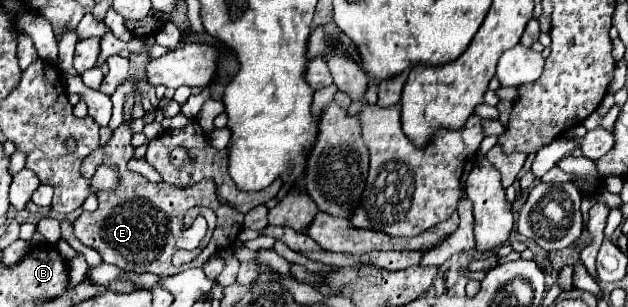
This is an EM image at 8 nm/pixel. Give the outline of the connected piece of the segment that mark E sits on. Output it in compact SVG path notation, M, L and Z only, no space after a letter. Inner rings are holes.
M125 121L119 129L113 131L113 135L105 147L99 147L91 155L85 157L85 161L81 165L81 175L85 179L91 179L99 165L113 165L119 173L119 187L113 193L109 193L109 191L97 191L95 193L99 199L97 211L95 213L83 213L73 223L77 239L83 245L95 249L105 263L117 265L119 269L131 271L137 275L155 273L159 277L177 275L189 267L201 267L215 251L229 249L237 241L237 235L243 227L243 215L239 211L235 211L233 207L219 203L219 199L215 195L215 185L211 181L201 181L201 183L195 183L189 187L171 187L169 183L163 183L163 181L161 183L149 183L139 173L129 171L127 161L133 157L131 135L133 135L131 123ZM195 205L203 205L203 207L213 209L217 215L217 227L215 227L215 233L211 237L211 243L201 251L199 257L195 257L189 265L175 267L171 263L171 257L179 249L183 215L187 213L187 209L191 209Z

